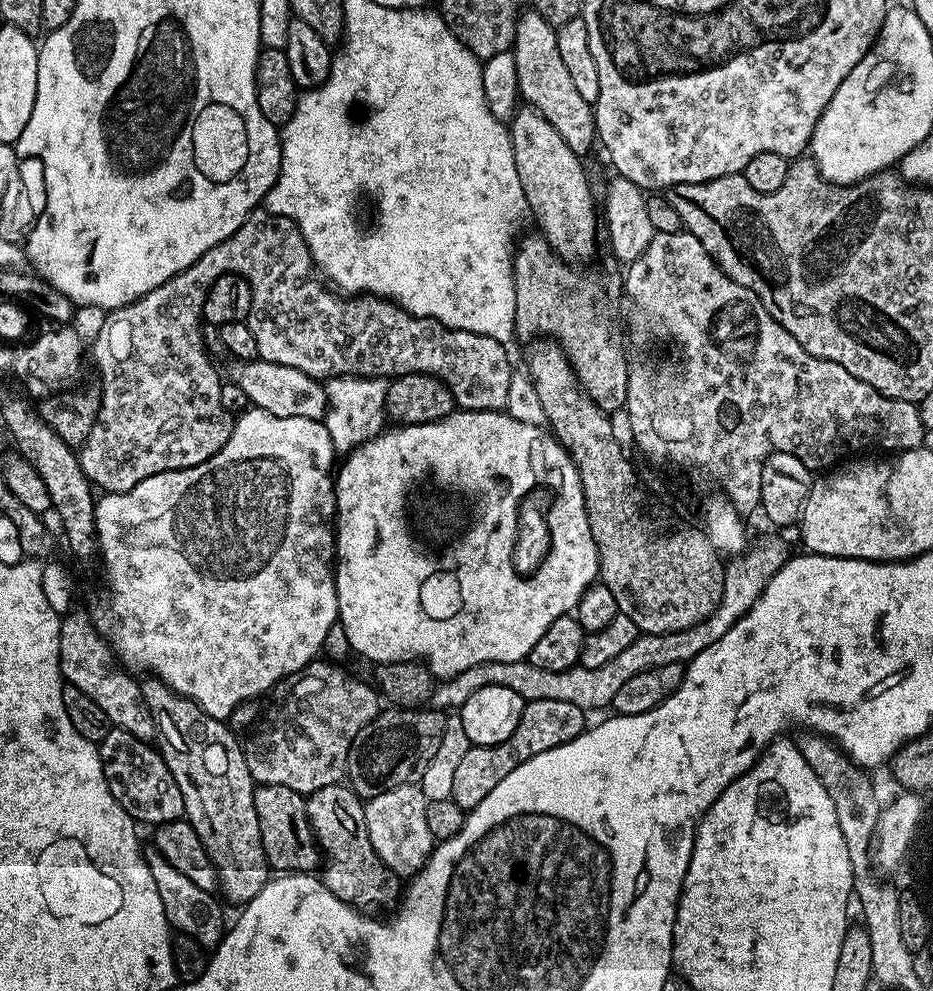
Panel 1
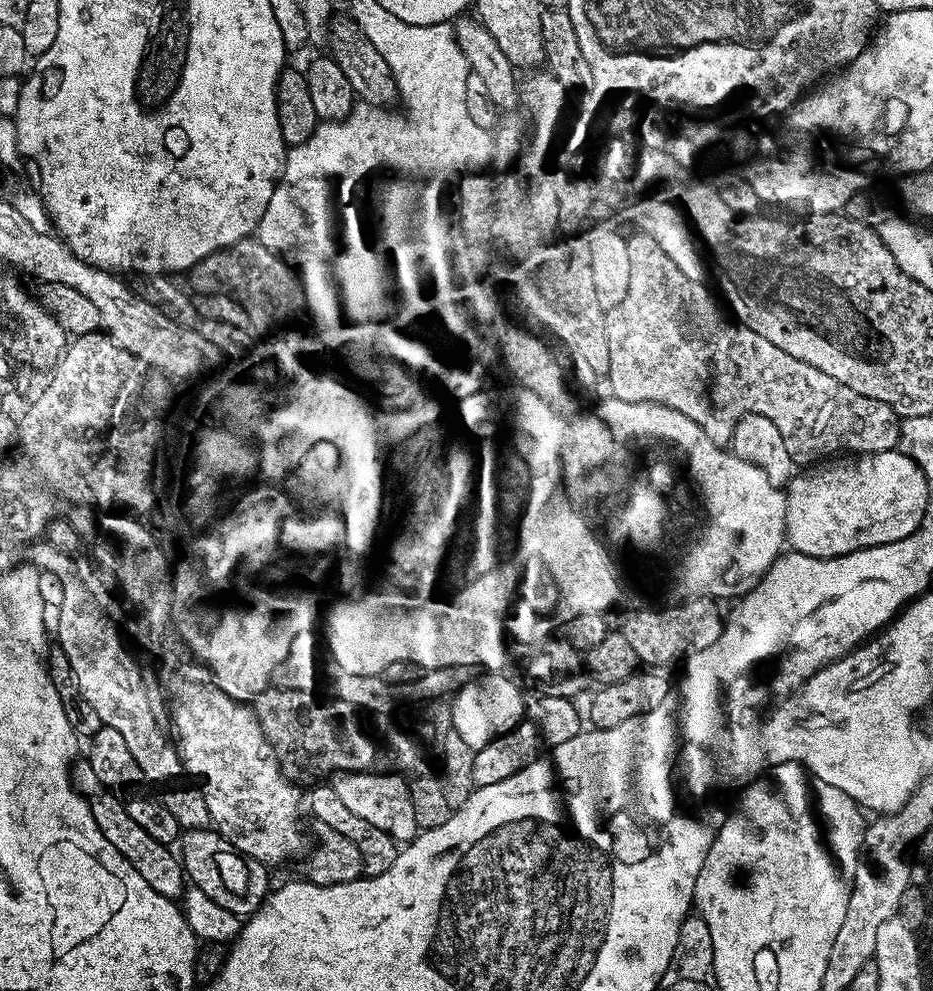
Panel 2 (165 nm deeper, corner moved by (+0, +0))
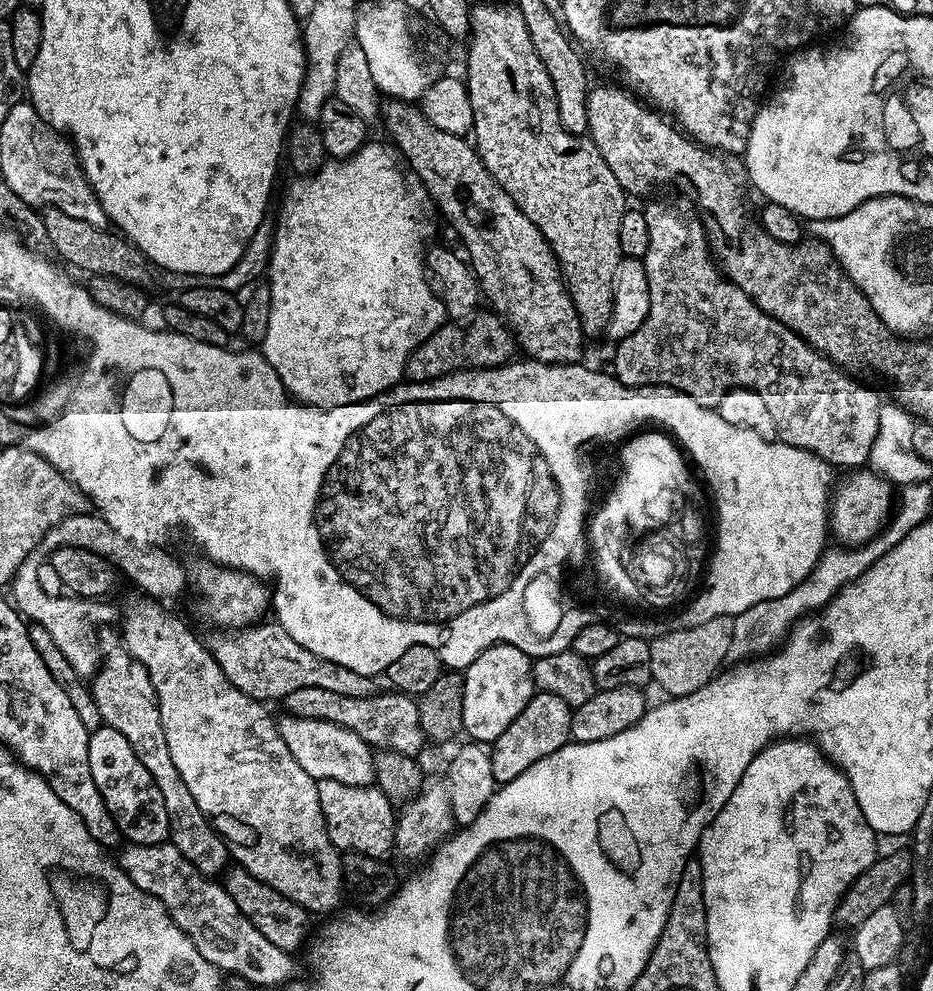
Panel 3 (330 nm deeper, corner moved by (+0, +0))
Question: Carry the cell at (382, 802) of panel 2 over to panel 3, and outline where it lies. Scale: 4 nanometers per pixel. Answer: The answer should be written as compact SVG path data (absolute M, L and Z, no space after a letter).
M291 714L279 717L278 727L282 742L286 742L298 766L302 766L302 770L306 770L306 774L313 776L316 781L346 782L346 786L369 786L375 781L373 749L362 738L358 738L354 730L346 730L334 722Z

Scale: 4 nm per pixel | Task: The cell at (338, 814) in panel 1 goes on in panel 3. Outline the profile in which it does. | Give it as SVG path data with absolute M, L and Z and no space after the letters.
M318 780L316 785L328 837L337 850L344 854L366 854L379 860L393 855L396 847L398 812L379 787L346 786L346 782L333 780Z

